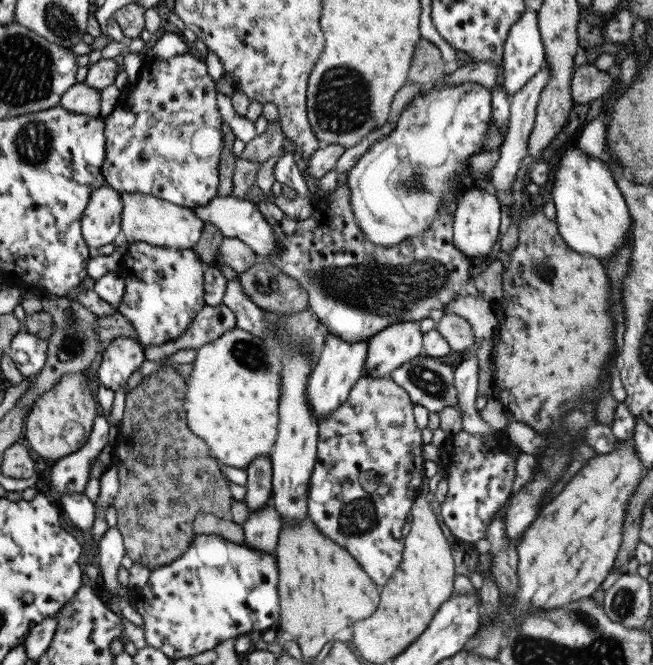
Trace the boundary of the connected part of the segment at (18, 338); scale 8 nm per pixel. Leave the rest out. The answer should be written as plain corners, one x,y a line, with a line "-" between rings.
20,330
12,339
9,355
23,376
37,375
47,359
48,341
35,333

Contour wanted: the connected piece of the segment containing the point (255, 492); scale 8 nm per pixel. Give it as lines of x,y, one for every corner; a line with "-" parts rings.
258,457
248,464
245,469
248,473
246,484
246,504
250,513
264,508
272,497
272,464
270,457

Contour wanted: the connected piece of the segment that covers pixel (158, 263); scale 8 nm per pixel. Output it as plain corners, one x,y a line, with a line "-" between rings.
144,241
129,243
118,270
125,282
125,293
116,310
132,324
143,348
179,338
207,305
203,287
205,267
192,249
164,248

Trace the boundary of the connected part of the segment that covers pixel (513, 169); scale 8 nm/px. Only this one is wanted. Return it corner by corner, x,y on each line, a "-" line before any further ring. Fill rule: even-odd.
548,63
544,65
518,92
510,96
511,105
510,111
510,126
508,132
505,133
505,139
499,149
500,158
495,167
491,170
492,175
489,180
492,185
489,188
492,192
512,190
513,182
519,177
518,172
520,168
525,168
528,164
528,144
529,136
532,133
536,114
538,110
538,103
544,90
544,87
550,82
551,70
548,68

